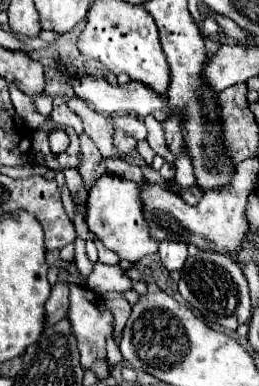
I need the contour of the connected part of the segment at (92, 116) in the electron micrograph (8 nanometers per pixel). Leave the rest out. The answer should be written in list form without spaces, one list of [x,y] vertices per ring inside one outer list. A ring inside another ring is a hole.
[[[73,96],[67,102],[67,106],[81,118],[85,134],[95,142],[95,146],[101,150],[103,158],[117,156],[117,152],[113,148],[113,134],[111,134],[111,126],[107,122],[107,118],[97,114],[95,110],[91,110],[89,104],[85,104],[85,100],[77,100],[77,96]]]

